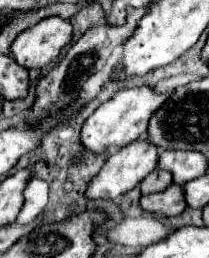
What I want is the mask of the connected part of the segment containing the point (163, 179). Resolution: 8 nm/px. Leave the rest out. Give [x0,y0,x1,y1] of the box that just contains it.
[140,170,172,196]

